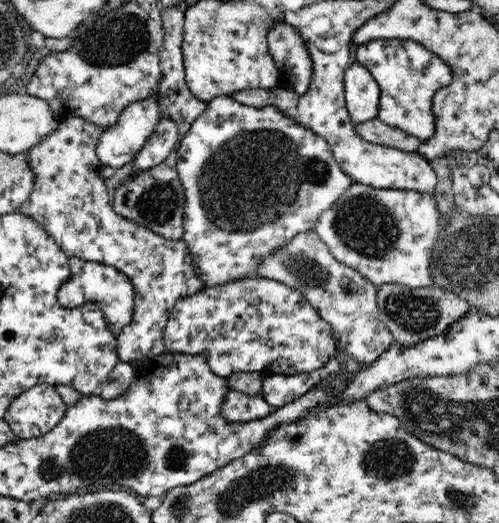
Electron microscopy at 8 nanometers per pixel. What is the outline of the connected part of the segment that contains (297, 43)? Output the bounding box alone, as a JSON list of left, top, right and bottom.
[267,22,313,96]

